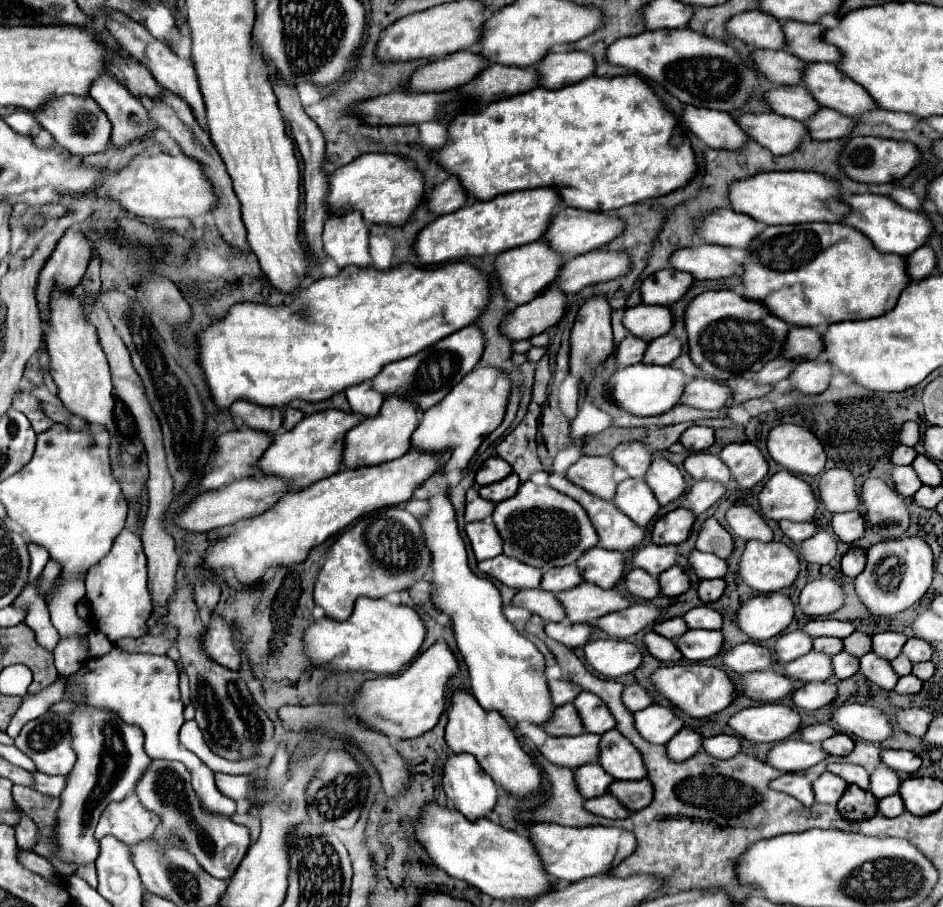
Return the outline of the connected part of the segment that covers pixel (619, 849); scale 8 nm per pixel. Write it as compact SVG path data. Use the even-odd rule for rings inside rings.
M533 823L529 829L531 839L535 841L535 849L543 861L545 871L561 881L581 881L593 875L609 873L617 867L625 857L633 855L637 849L637 839L631 831L619 827L559 827L555 823Z

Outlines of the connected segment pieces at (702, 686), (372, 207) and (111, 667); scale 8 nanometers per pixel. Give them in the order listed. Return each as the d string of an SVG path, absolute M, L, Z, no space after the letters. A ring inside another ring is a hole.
M703 663L661 667L651 675L651 681L661 695L665 695L681 711L685 711L685 713L689 713L691 717L697 717L697 719L723 711L737 697L735 683L729 679L729 675L719 667L709 667L709 665L703 665Z
M369 153L369 155L357 157L353 163L329 175L329 187L331 187L331 193L327 197L327 203L331 213L343 215L359 209L367 223L399 227L409 221L409 217L423 201L425 175L407 157Z
M113 647L103 657L87 659L77 673L69 679L69 689L73 695L97 709L107 709L115 713L129 725L137 725L145 735L145 753L151 759L178 760L185 763L193 777L193 791L201 803L201 809L215 815L233 815L235 801L223 797L213 779L213 771L191 751L179 745L179 729L183 725L183 701L179 695L179 671L175 661L159 655L129 655Z

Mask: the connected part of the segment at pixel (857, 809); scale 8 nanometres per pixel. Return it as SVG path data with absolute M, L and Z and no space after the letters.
M849 785L845 795L841 797L841 801L837 803L839 813L845 819L851 821L861 821L861 819L869 819L877 813L877 797L873 797L873 793L859 789L857 785Z

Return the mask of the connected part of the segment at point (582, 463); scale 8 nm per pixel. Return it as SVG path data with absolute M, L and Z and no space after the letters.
M583 455L575 465L571 465L565 473L569 481L575 485L587 489L589 493L611 501L617 489L617 483L613 479L615 461L611 457L587 457Z

